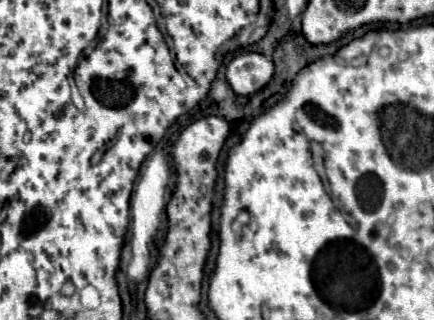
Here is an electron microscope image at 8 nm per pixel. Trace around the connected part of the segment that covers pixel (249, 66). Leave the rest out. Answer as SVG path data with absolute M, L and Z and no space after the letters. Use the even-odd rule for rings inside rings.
M256 52L236 56L226 68L226 80L230 82L232 90L242 96L260 92L272 80L272 76L274 62Z

